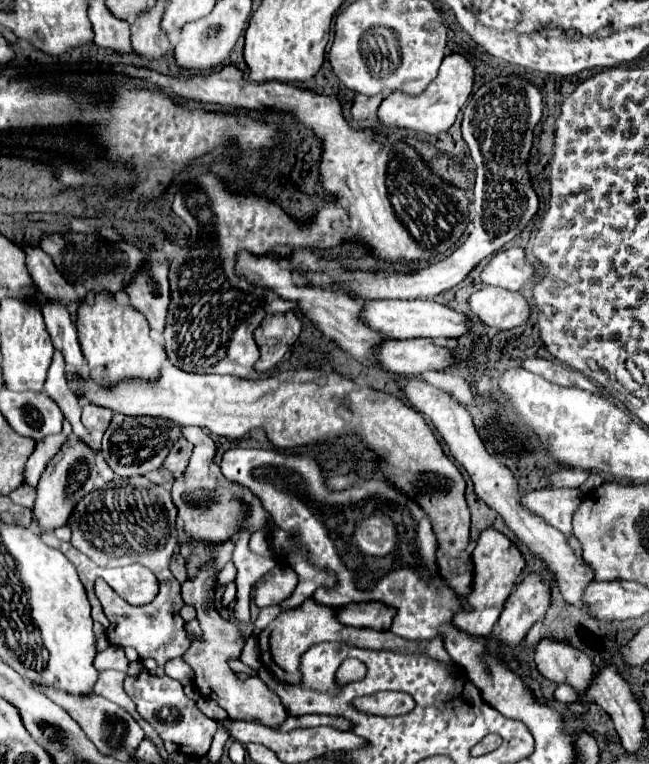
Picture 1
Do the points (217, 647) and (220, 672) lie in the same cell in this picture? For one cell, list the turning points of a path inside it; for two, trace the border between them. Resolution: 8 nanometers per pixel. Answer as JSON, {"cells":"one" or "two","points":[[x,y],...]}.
{"cells":"one","points":[[210,656]]}

